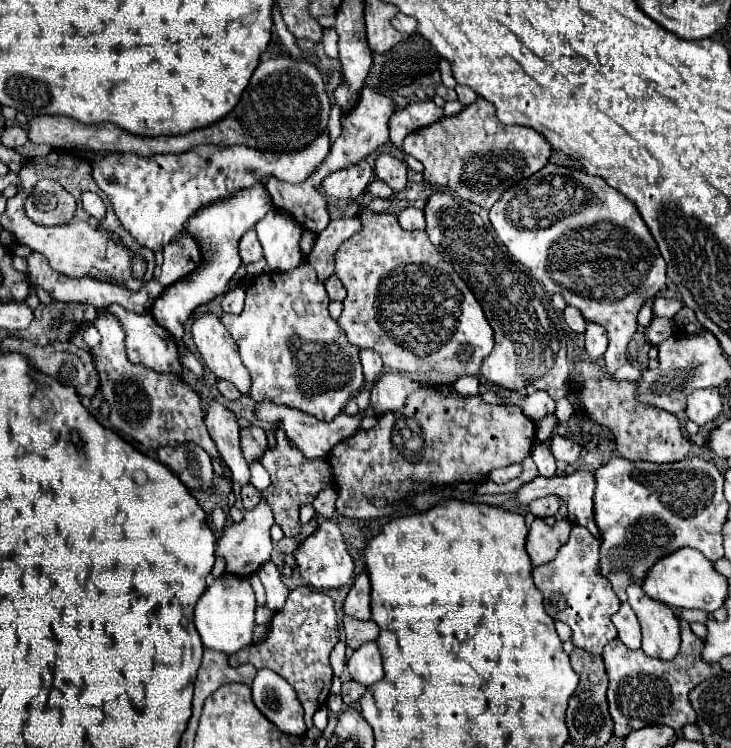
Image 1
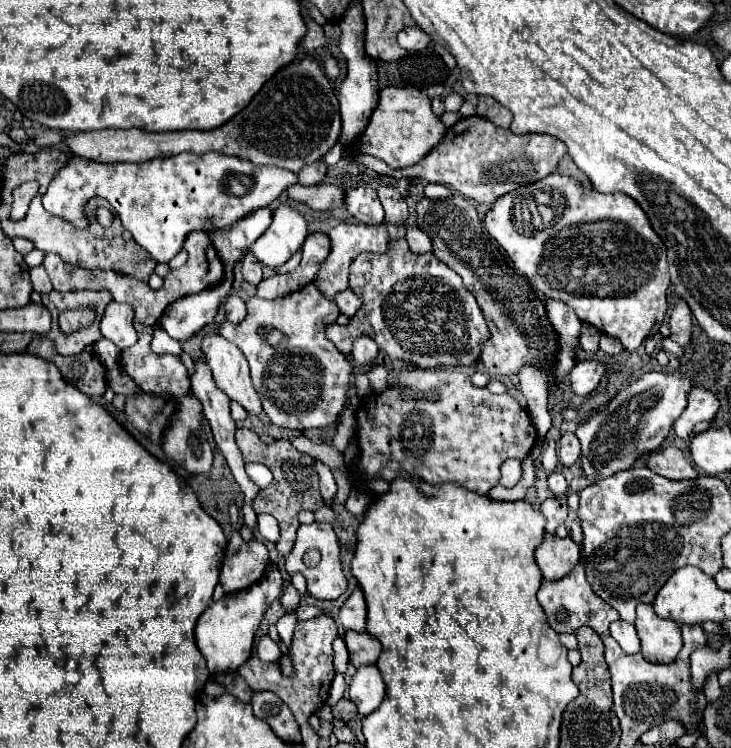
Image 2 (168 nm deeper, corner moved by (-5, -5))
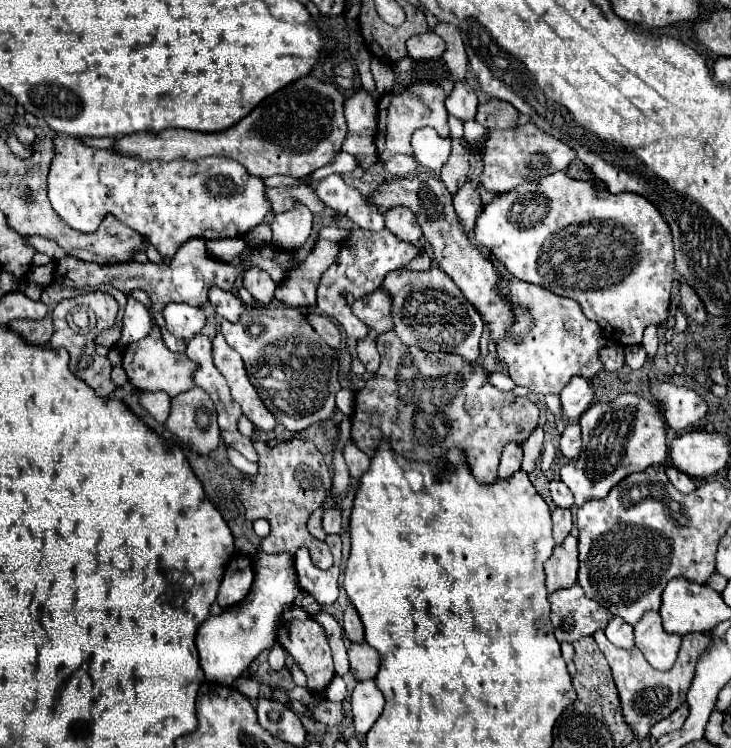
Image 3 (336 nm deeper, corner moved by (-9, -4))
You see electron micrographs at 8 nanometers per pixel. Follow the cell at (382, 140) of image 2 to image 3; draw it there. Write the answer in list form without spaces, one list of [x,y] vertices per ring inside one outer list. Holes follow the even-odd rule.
[[[414,83],[413,87],[405,89],[399,95],[387,93],[379,101],[379,125],[377,125],[377,137],[375,137],[375,147],[377,155],[387,161],[395,155],[409,155],[413,157],[413,147],[411,147],[411,135],[421,129],[421,127],[433,127],[439,131],[441,137],[449,137],[449,127],[447,127],[447,109],[445,109],[445,93],[439,85],[433,83]]]

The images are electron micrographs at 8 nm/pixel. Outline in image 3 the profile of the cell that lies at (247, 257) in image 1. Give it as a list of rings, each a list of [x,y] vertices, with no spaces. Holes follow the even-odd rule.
[[[251,267],[243,273],[243,287],[259,301],[259,303],[271,303],[273,301],[273,291],[277,287],[277,283],[269,277],[269,273],[265,273],[259,267]]]

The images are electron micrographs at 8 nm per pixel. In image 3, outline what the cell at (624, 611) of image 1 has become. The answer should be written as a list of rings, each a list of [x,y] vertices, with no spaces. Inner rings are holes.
[[[613,617],[605,629],[605,635],[607,639],[621,647],[621,649],[629,649],[629,647],[635,647],[635,639],[633,639],[633,627],[625,621],[621,621],[621,617]]]

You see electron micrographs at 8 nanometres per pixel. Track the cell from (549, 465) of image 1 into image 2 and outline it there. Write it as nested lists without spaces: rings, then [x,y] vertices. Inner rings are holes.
[[[561,472],[549,474],[547,484],[549,484],[549,490],[551,490],[555,496],[565,496],[565,492],[567,492],[567,480],[563,478]]]

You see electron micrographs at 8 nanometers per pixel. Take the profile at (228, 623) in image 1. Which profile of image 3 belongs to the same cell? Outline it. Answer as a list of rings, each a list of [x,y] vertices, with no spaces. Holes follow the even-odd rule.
[[[255,553],[255,581],[249,595],[233,607],[223,609],[219,615],[209,615],[197,629],[195,645],[205,679],[219,685],[233,685],[233,681],[251,665],[251,661],[277,637],[281,613],[293,603],[299,593],[297,575],[293,573],[293,557],[289,553],[269,555]]]

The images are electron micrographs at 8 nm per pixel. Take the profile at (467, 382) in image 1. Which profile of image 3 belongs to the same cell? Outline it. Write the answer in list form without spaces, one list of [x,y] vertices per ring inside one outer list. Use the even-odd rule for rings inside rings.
[[[493,371],[489,373],[489,383],[497,389],[503,389],[503,391],[511,391],[515,387],[513,379],[507,375],[507,373],[501,373],[501,371]]]

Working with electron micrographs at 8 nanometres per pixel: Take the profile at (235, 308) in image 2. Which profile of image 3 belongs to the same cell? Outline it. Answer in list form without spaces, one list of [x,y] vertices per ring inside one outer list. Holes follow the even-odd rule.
[[[217,287],[209,289],[209,301],[211,301],[215,313],[231,323],[235,323],[241,317],[241,313],[245,311],[245,303],[237,295],[233,295],[231,291],[217,289]]]

